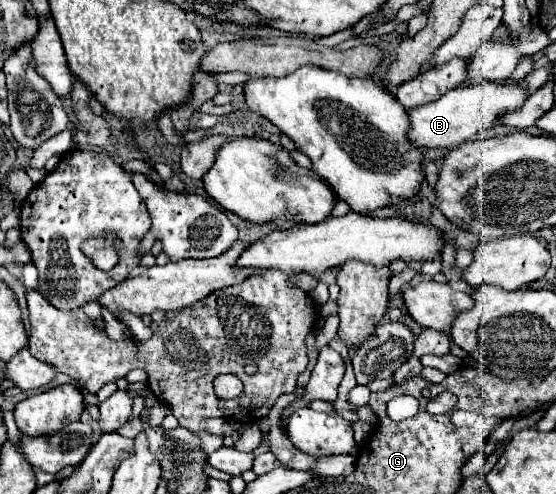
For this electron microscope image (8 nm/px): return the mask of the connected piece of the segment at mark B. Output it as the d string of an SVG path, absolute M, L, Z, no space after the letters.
M481 82L475 86L459 86L445 92L439 100L415 106L407 110L409 116L409 142L417 148L455 148L471 138L477 138L483 130L497 122L499 112L517 108L525 100L525 92L517 84L505 82Z

